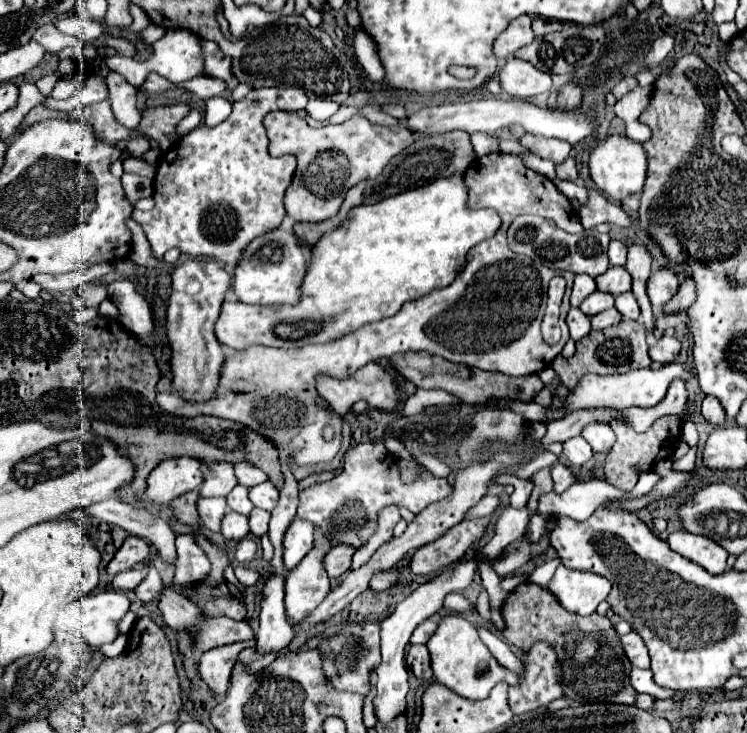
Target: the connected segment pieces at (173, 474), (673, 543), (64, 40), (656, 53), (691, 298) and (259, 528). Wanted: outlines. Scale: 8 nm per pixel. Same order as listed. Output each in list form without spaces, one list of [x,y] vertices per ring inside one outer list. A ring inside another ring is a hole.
[[[178,457],[162,461],[150,475],[146,487],[146,501],[168,505],[176,497],[194,491],[202,483],[200,461],[192,457]]]
[[[676,531],[668,535],[668,545],[672,551],[702,565],[712,575],[720,575],[726,571],[728,553],[708,537],[692,535],[688,531]]]
[[[42,25],[34,35],[32,35],[34,41],[38,41],[48,53],[56,53],[60,49],[66,49],[66,47],[72,47],[76,51],[76,55],[82,51],[82,41],[78,41],[76,37],[70,37],[70,35],[64,35],[60,33],[54,25]]]
[[[662,35],[662,37],[658,37],[658,39],[652,43],[650,53],[646,55],[646,67],[652,69],[652,67],[660,65],[672,49],[674,49],[674,37],[672,37],[672,35]]]
[[[688,276],[684,283],[680,283],[680,289],[676,293],[676,297],[672,297],[672,301],[668,305],[662,307],[664,313],[676,313],[676,311],[686,311],[692,303],[696,301],[696,285],[691,276]],[[690,287],[690,293],[688,289]]]
[[[254,507],[252,513],[248,515],[248,519],[250,519],[250,531],[256,537],[262,537],[268,531],[268,521],[270,521],[270,513],[268,511]]]

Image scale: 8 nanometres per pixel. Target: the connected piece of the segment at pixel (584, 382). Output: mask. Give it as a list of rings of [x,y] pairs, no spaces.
[[[668,363],[658,371],[652,369],[636,369],[630,371],[626,375],[590,375],[586,373],[576,389],[572,389],[568,393],[568,397],[564,399],[564,409],[566,413],[572,411],[580,411],[580,409],[616,409],[616,411],[624,411],[630,407],[652,407],[656,403],[660,403],[666,395],[666,389],[670,385],[672,379],[680,377],[680,379],[688,379],[692,375],[690,367],[686,363]]]

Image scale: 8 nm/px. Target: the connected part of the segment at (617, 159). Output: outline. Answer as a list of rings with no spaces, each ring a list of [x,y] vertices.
[[[610,135],[604,137],[590,153],[590,177],[598,189],[602,189],[612,199],[622,201],[630,193],[640,193],[646,179],[646,153],[640,143],[624,137]]]

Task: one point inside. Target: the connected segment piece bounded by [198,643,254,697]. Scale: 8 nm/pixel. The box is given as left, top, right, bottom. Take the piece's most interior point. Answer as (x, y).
(216, 665)

